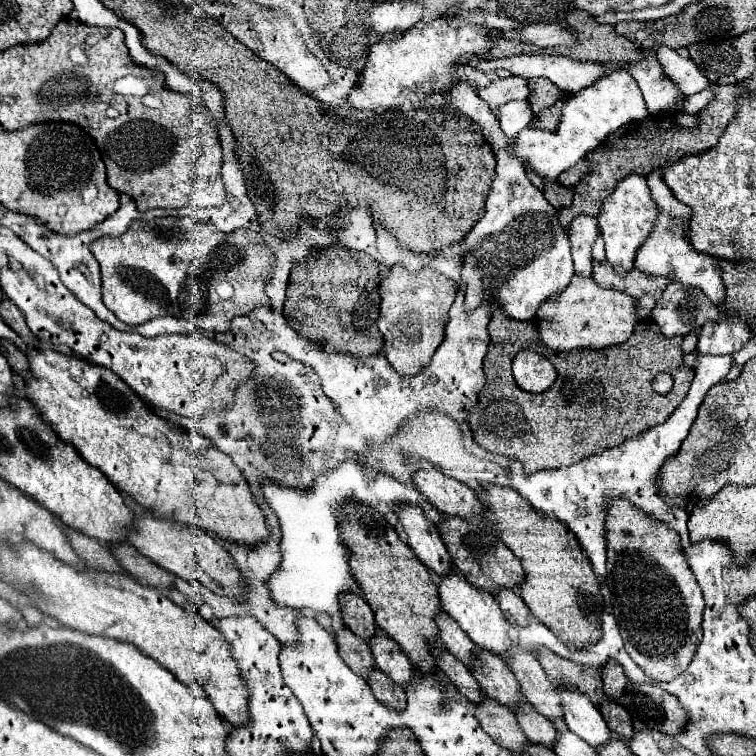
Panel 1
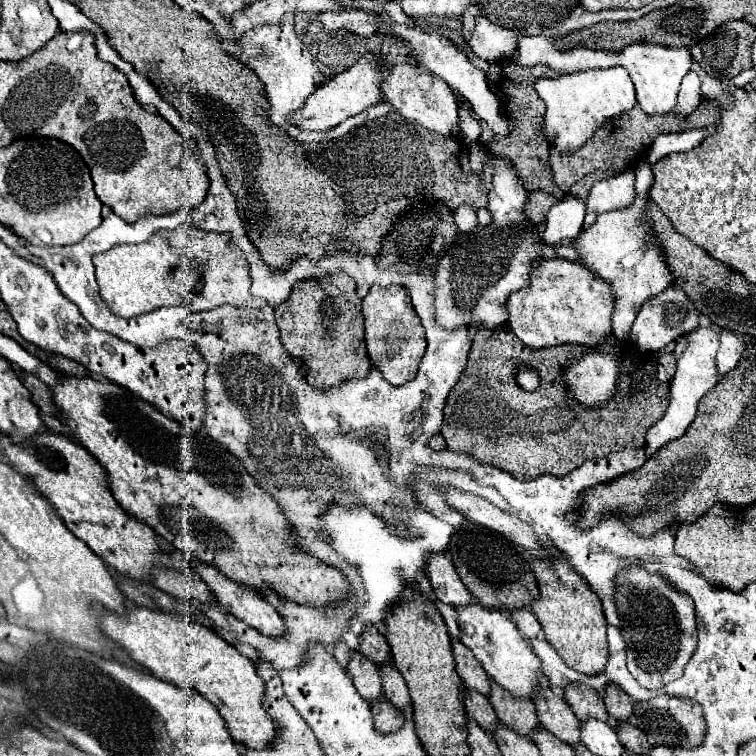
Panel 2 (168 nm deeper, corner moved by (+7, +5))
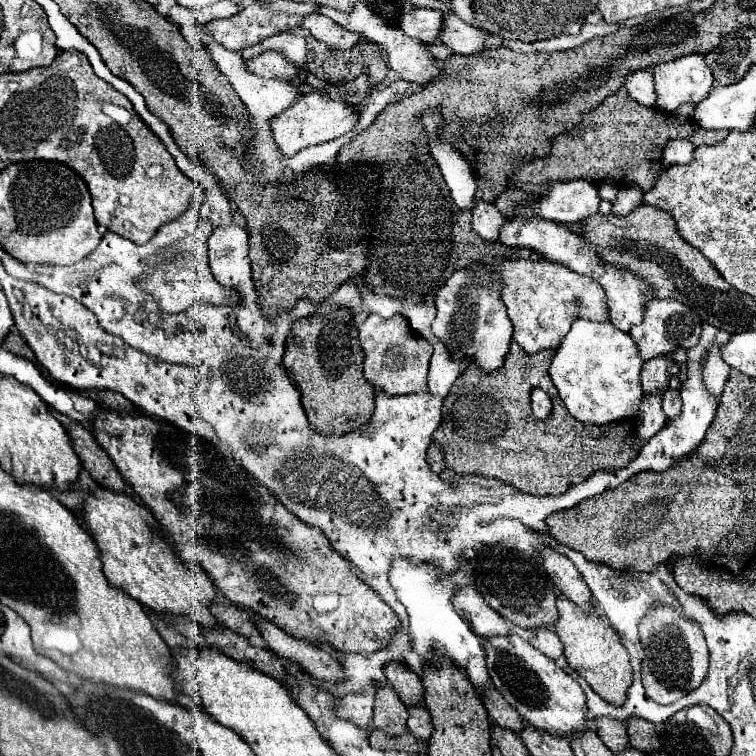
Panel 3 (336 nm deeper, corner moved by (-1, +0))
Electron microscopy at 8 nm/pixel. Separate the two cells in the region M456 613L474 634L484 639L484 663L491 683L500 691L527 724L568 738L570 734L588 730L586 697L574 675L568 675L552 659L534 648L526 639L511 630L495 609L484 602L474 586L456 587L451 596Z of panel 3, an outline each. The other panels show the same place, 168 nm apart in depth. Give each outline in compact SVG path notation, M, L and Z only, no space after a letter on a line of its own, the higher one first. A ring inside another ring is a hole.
M474 586L456 587L451 600L458 616L479 637L485 639L511 631L509 622L506 622L495 609L484 602L482 594Z
M511 630L507 634L494 635L484 639L484 663L486 664L491 683L500 691L506 702L511 705L522 720L527 724L538 727L543 731L550 731L568 738L570 734L588 730L591 726L587 722L586 697L574 675L568 675L560 669L552 659L534 648L526 639Z

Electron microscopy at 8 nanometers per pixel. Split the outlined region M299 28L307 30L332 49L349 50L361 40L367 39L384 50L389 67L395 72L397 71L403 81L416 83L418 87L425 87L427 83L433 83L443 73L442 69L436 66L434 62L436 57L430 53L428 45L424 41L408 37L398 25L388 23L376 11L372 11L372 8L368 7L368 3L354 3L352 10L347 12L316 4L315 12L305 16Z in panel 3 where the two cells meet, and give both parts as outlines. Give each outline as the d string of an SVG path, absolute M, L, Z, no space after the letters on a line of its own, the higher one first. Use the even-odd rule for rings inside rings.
M354 3L352 10L347 12L316 4L315 12L329 17L334 23L338 23L349 31L357 32L363 39L379 45L380 49L384 50L389 67L395 72L397 71L403 81L416 83L418 87L425 87L427 83L433 83L443 73L442 69L436 66L434 62L436 57L430 53L428 45L424 41L408 37L398 25L388 23L376 11L372 11L372 8L368 7L368 3Z
M316 12L305 16L299 28L307 30L332 49L349 50L363 40L357 32L349 31L338 23L334 23L329 17Z

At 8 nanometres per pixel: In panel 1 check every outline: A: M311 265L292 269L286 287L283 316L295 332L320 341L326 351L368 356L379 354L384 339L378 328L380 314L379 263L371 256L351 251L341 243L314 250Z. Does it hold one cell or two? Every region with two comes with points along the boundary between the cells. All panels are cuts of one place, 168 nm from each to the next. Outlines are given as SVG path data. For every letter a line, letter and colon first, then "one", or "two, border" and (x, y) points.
A: one

